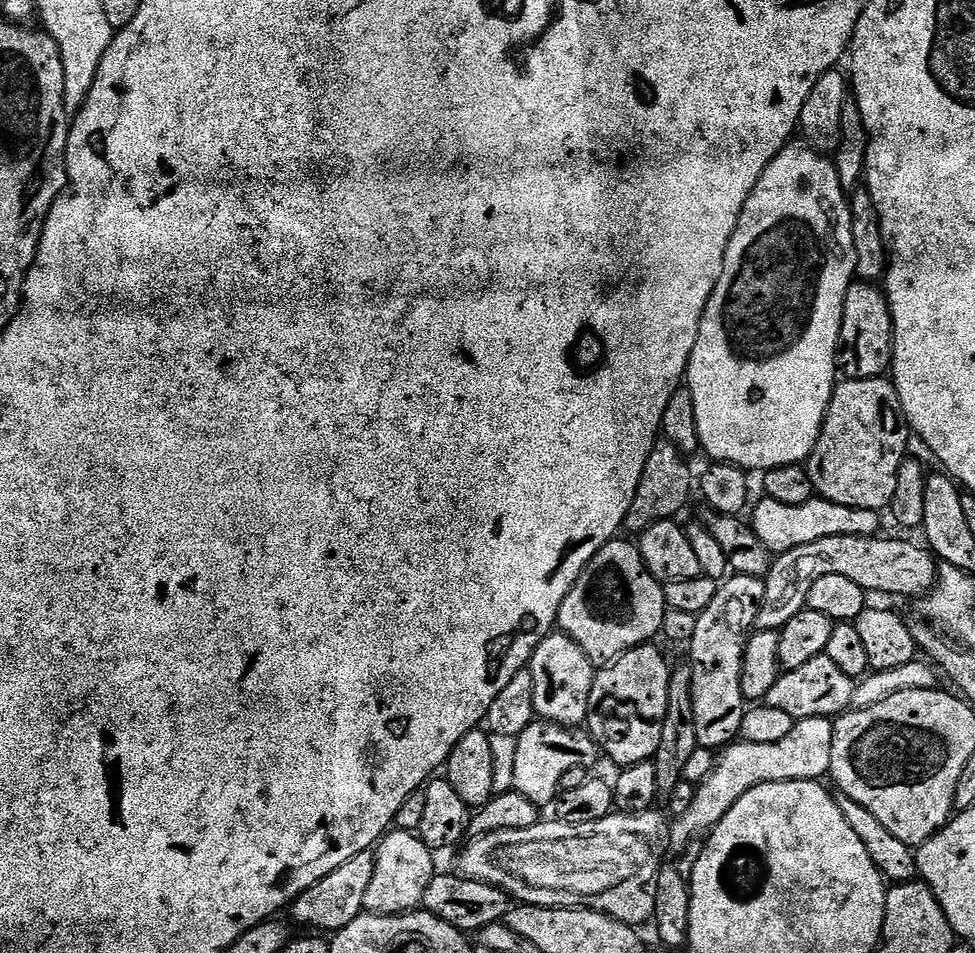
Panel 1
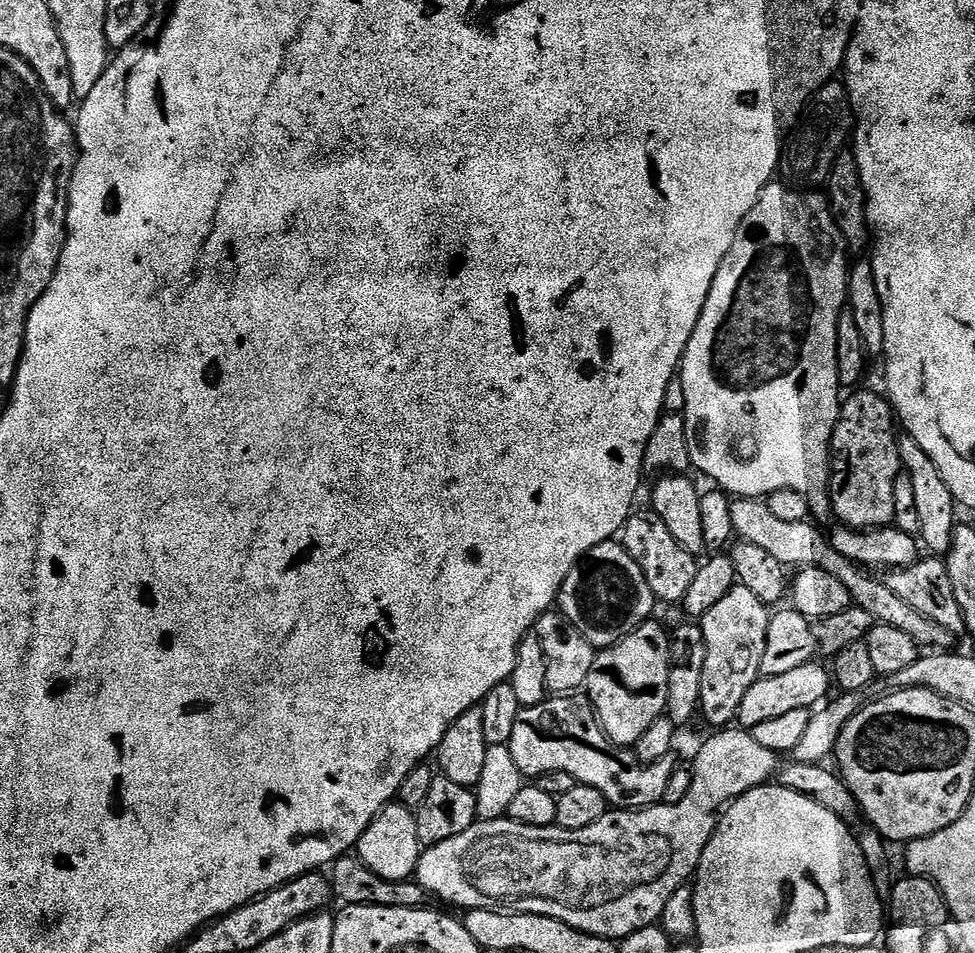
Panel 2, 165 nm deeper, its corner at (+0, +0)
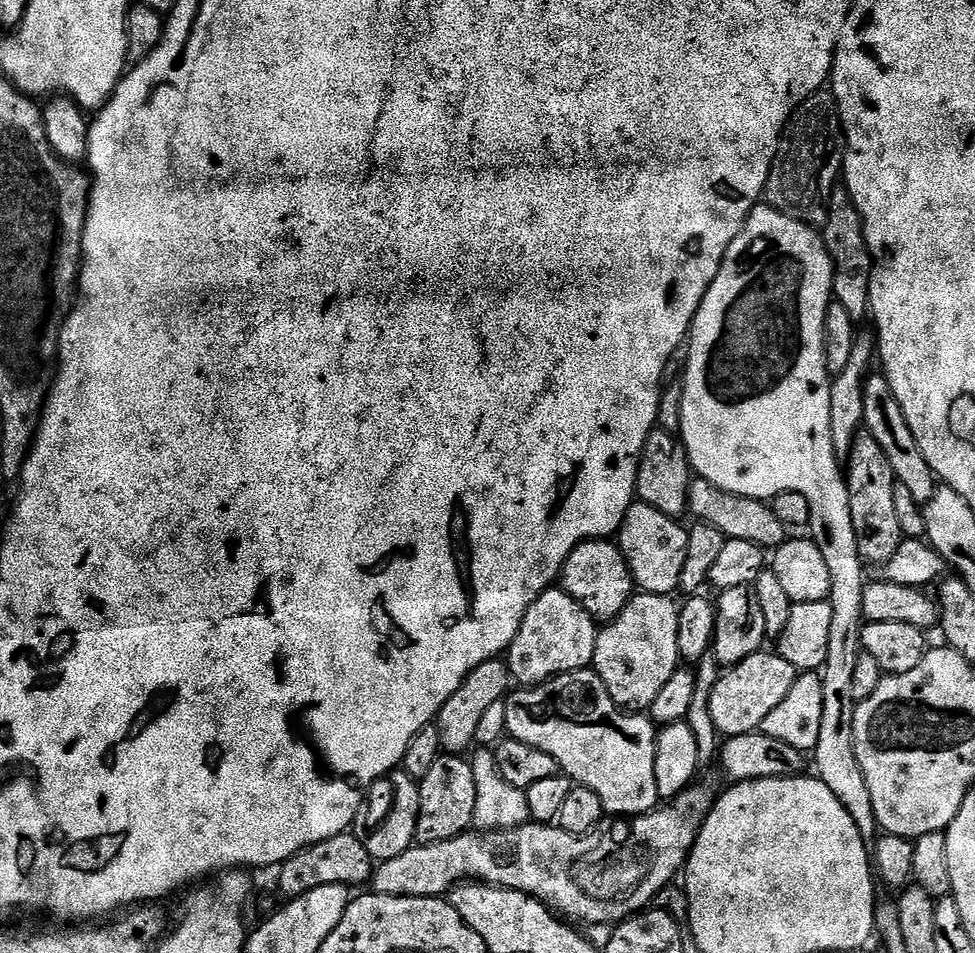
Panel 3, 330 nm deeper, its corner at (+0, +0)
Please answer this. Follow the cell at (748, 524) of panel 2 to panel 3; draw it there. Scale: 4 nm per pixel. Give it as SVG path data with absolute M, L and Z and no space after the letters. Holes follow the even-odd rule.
M699 478L693 479L688 488L687 511L692 514L692 520L709 524L730 540L754 542L765 550L775 550L784 543L786 529L778 518L774 518L771 507L763 500L751 500L738 494L730 494L718 486Z

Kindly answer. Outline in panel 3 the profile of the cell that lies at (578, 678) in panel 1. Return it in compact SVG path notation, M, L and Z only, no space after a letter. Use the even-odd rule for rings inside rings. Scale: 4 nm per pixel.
M553 586L546 589L539 598L526 610L522 618L522 626L514 638L514 642L508 647L506 653L506 663L508 666L509 677L516 680L520 686L535 686L545 684L547 680L553 680L555 676L561 676L567 672L577 672L583 668L592 668L594 658L594 646L596 645L596 633L598 631L597 621L592 619L570 594L566 594L564 589Z

